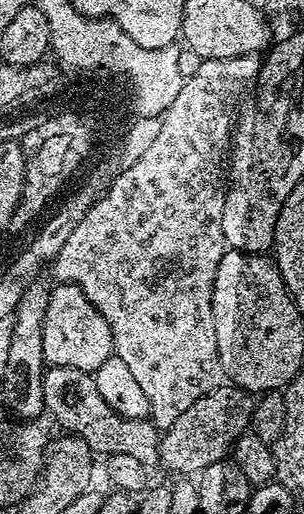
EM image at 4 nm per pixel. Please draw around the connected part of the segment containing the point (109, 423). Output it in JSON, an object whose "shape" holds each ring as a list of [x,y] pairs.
{"shape":[[[49,367],[42,379],[43,405],[64,427],[67,433],[83,438],[92,448],[93,453],[105,457],[128,454],[138,458],[145,466],[155,465],[160,459],[161,433],[151,419],[127,420],[120,416],[102,398],[91,373],[72,367]]]}

